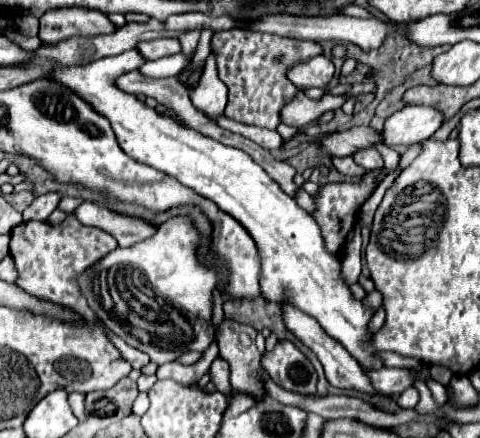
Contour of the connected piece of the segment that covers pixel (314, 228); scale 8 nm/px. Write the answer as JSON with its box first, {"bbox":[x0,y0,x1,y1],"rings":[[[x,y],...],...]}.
{"bbox":[40,50,382,370],"rings":[[[128,50],[118,56],[100,58],[82,66],[56,68],[54,64],[40,78],[70,88],[98,114],[106,116],[120,148],[130,158],[148,164],[176,178],[180,184],[196,190],[200,196],[210,198],[220,210],[228,212],[244,228],[248,228],[262,256],[262,296],[274,302],[286,300],[294,308],[304,310],[316,318],[320,326],[332,338],[336,338],[360,364],[370,370],[380,370],[382,362],[372,356],[374,348],[370,344],[370,334],[368,330],[360,330],[364,326],[364,306],[360,300],[354,300],[346,284],[342,284],[340,260],[324,250],[316,220],[306,210],[302,210],[292,196],[280,192],[280,184],[276,184],[248,154],[202,136],[194,128],[180,124],[172,116],[160,114],[156,108],[148,108],[136,96],[116,88],[118,76],[140,68],[144,62],[146,60],[138,50]]]}

